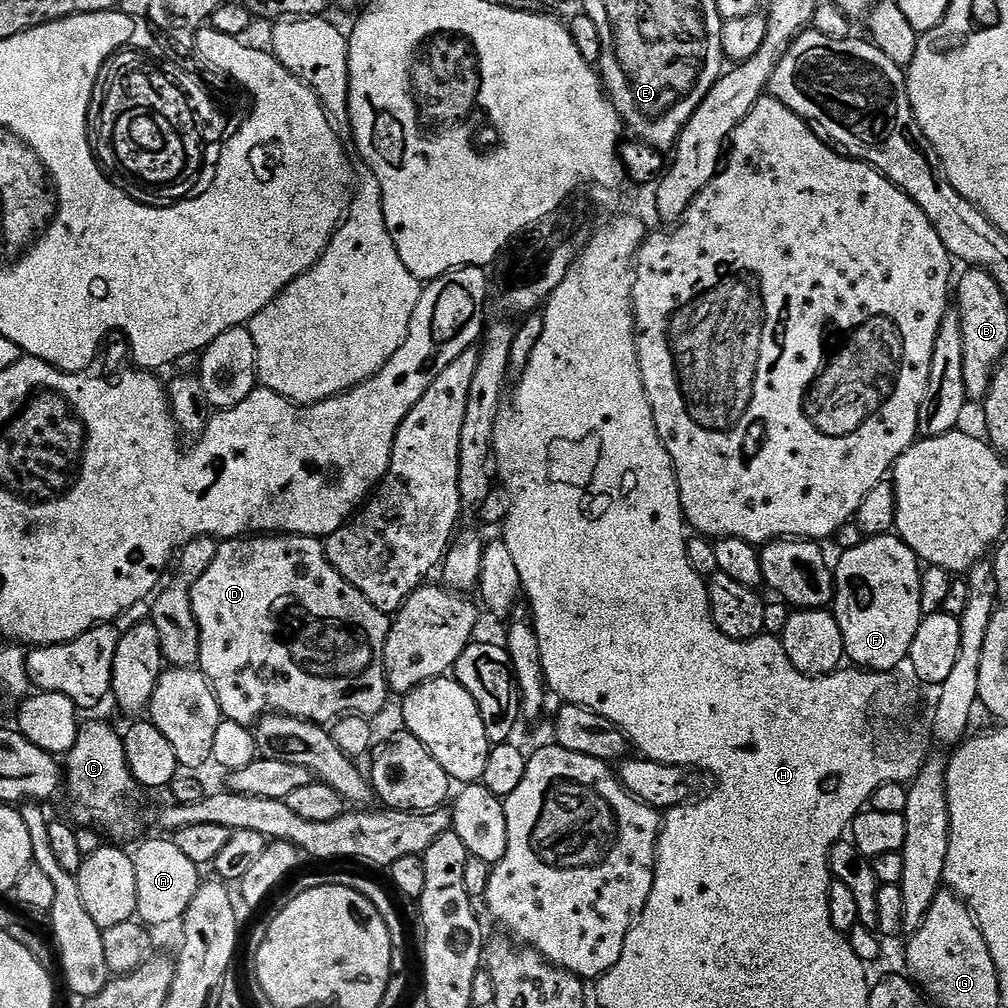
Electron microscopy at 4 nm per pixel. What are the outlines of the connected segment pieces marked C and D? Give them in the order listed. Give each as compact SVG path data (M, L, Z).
M100 720L79 725L77 740L66 753L66 792L67 788L72 799L68 812L77 825L103 829L105 833L113 832L116 836L135 834L136 811L140 808L142 789L128 769L124 741L119 731L116 733L110 725Z
M256 534L251 538L237 538L235 540L223 541L217 547L216 557L214 562L208 567L206 572L198 578L195 585L192 587L192 604L193 616L197 620L198 630L200 631L200 658L198 661L199 671L203 672L204 676L212 684L214 694L218 698L218 706L220 707L220 715L225 720L233 720L239 724L247 724L249 726L255 725L260 717L265 714L279 714L281 716L293 716L299 720L311 720L314 724L321 726L331 725L333 722L340 719L342 716L366 716L369 718L376 718L376 715L384 708L384 703L390 697L390 689L387 680L382 678L382 672L378 664L378 648L372 645L372 640L379 641L381 638L387 636L390 627L390 620L383 612L379 612L377 608L368 601L360 591L354 586L350 586L350 582L346 582L346 578L342 578L342 574L338 574L338 570L334 570L334 566L329 562L328 556L324 552L325 541L315 536L298 536L295 534Z

